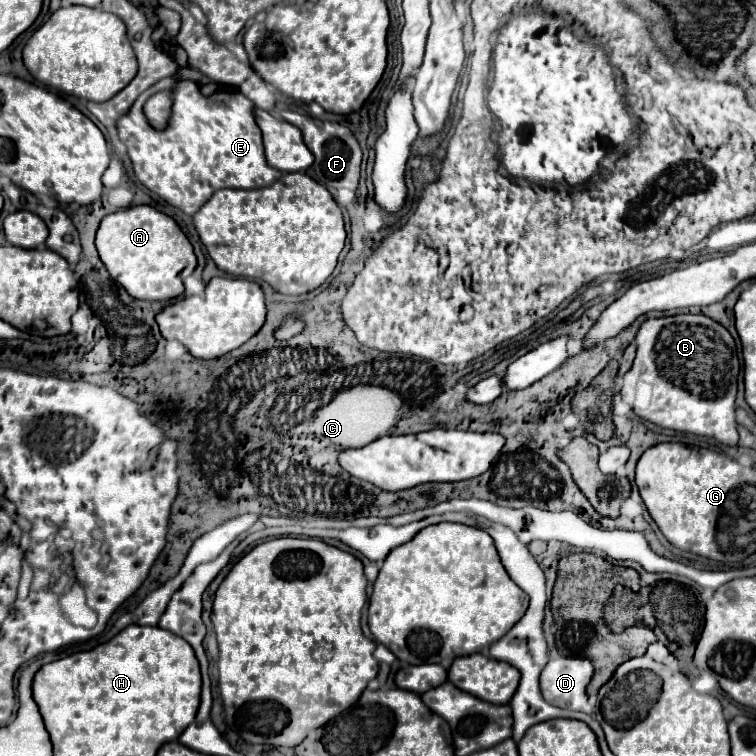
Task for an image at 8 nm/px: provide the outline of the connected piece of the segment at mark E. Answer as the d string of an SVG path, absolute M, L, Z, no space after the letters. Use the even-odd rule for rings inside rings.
M162 78L154 86L150 86L146 92L138 96L134 106L128 114L124 114L118 122L118 138L126 144L128 156L132 158L134 174L136 178L154 194L164 198L168 204L184 210L184 214L194 214L200 210L200 206L220 188L262 188L276 182L282 172L272 168L266 162L264 146L262 146L262 132L254 120L254 104L244 96L236 92L216 92L212 96L202 96L200 88L192 80L174 80L174 78ZM170 90L172 92L172 114L168 120L168 126L164 130L156 130L150 126L144 104L146 100L160 92Z

